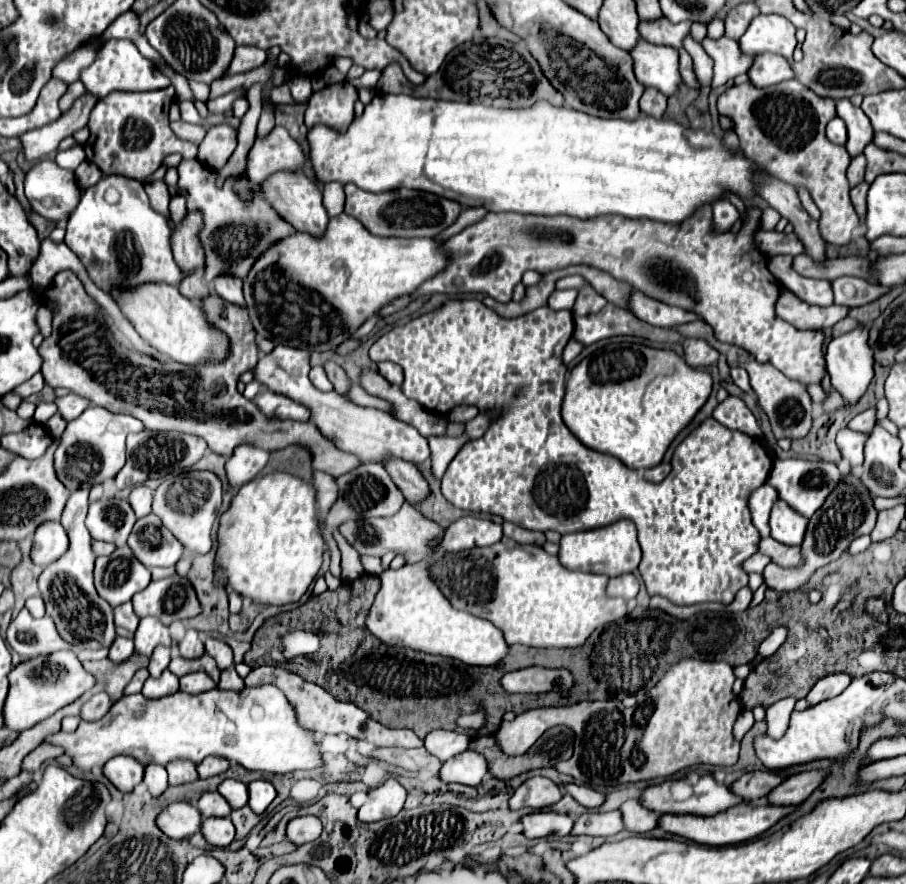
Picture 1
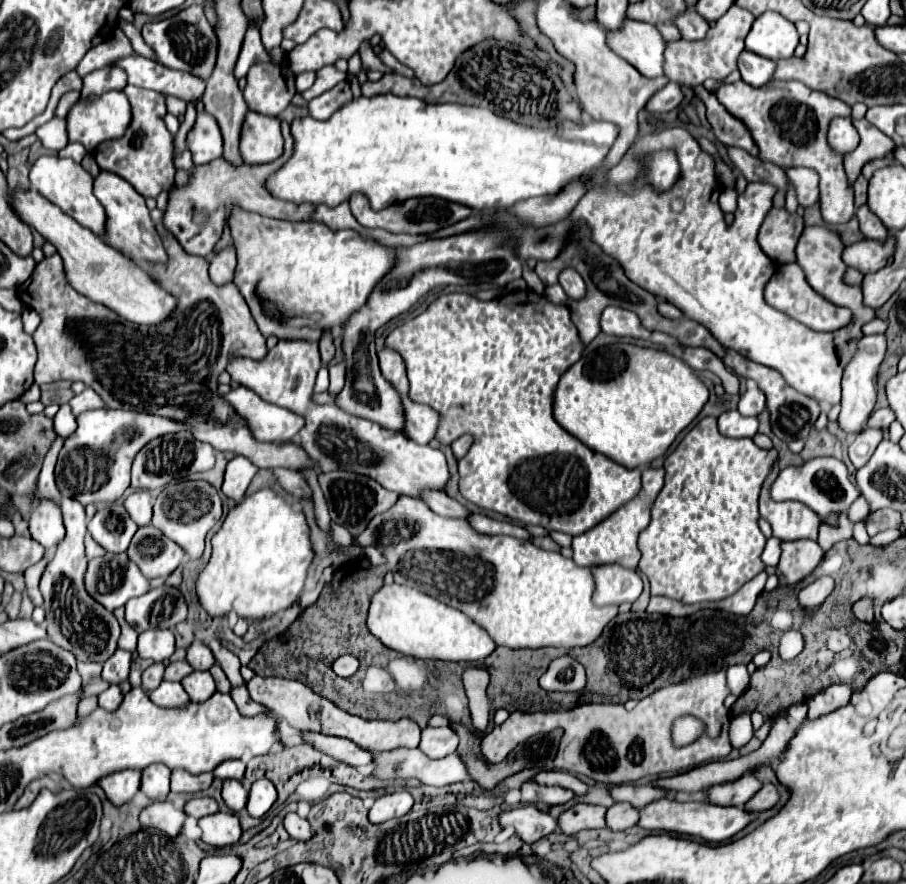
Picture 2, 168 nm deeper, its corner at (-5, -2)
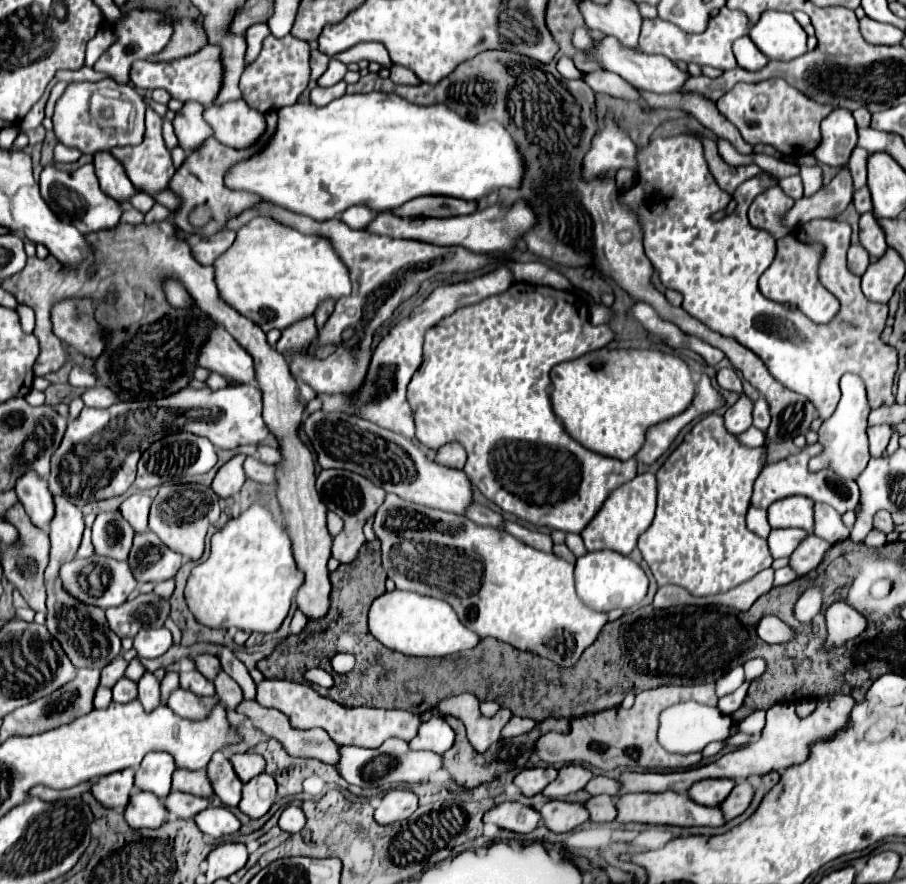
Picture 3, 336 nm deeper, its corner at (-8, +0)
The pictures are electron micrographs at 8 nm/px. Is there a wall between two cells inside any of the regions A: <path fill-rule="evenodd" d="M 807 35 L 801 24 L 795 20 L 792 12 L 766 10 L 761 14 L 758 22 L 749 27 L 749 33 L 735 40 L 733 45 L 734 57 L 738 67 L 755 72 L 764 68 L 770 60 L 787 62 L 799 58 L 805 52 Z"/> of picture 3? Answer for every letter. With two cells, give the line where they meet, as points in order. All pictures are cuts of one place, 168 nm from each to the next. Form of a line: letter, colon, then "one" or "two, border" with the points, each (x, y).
A: two, border (748, 34), (751, 41), (769, 59)

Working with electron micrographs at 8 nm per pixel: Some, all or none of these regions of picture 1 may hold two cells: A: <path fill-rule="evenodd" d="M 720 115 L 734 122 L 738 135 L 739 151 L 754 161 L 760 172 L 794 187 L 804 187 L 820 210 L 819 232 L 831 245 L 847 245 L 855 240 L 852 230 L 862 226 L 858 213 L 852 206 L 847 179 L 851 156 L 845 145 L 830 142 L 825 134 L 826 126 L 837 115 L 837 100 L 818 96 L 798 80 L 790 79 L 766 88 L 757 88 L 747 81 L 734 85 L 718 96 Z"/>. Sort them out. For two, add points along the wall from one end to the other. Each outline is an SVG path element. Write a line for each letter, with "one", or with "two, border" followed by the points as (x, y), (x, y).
A: one

